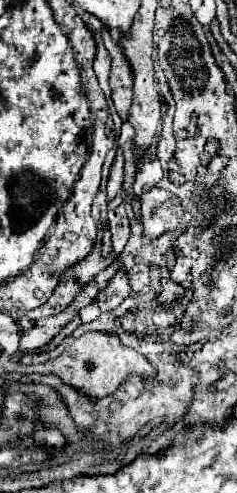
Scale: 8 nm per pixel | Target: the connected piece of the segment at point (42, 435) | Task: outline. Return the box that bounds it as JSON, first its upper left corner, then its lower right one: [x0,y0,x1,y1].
[36,428,66,446]

